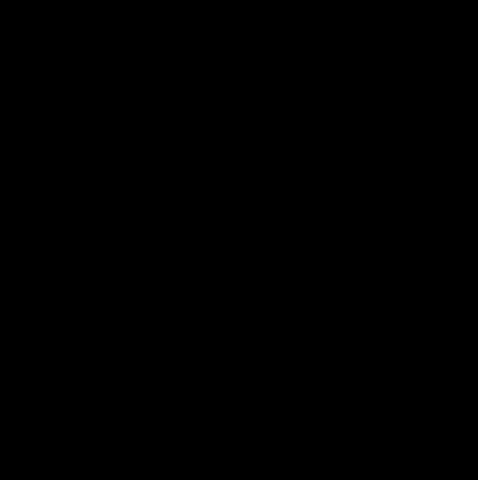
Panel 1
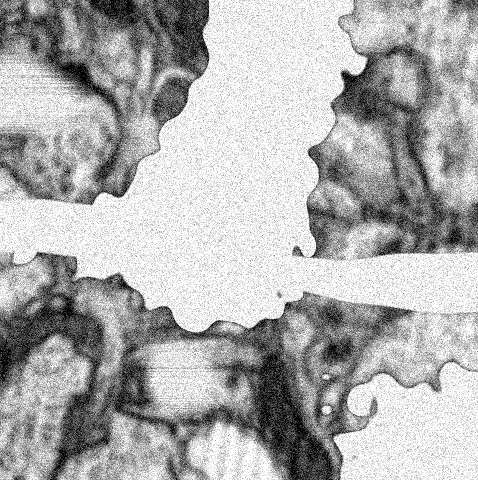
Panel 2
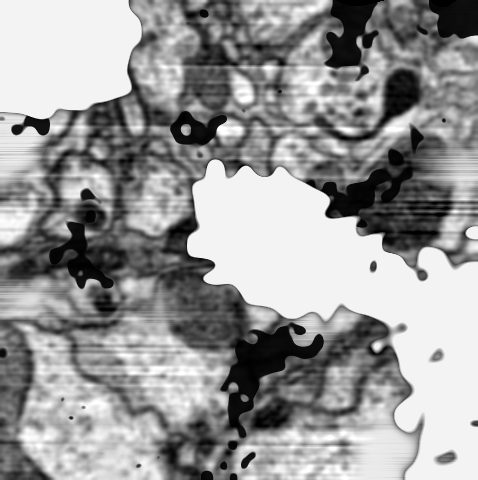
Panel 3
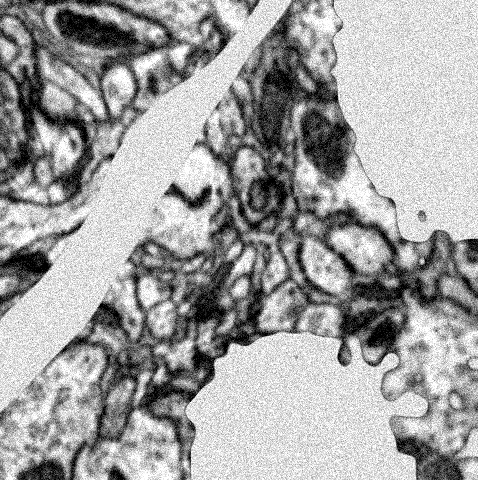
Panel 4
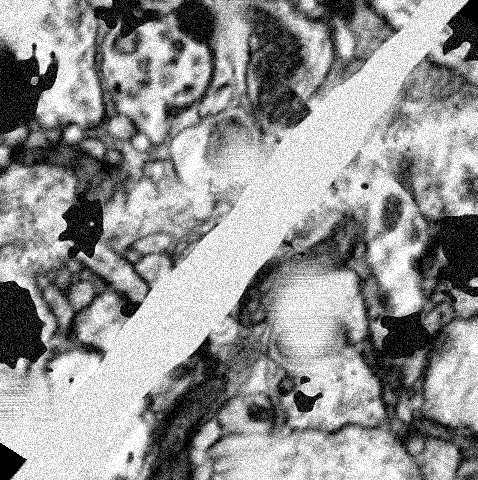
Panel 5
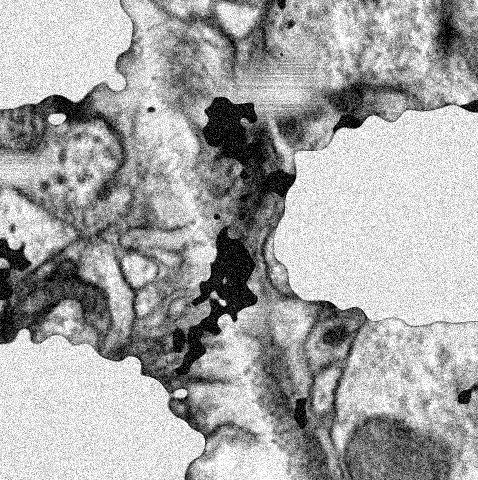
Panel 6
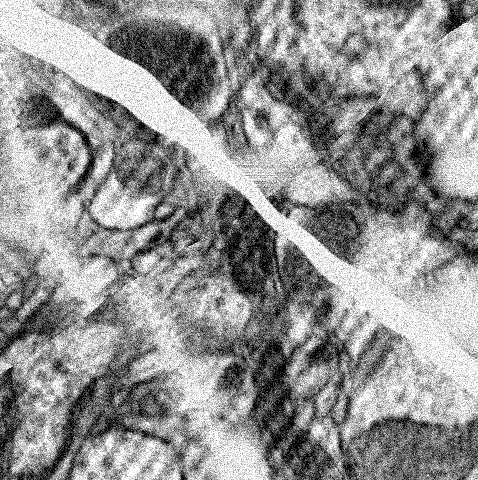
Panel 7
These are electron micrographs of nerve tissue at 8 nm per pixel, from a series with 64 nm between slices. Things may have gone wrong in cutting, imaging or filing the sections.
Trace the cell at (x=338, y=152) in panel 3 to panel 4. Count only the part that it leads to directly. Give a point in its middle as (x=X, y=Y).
(x=118, y=85)

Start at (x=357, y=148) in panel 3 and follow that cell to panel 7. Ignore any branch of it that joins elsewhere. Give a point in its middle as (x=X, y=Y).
(x=94, y=134)

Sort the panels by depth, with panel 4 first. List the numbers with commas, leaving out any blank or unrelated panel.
4, 6, 2, 5, 7, 3

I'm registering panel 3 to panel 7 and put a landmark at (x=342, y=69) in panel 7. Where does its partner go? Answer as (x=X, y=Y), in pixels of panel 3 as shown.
(x=392, y=379)

